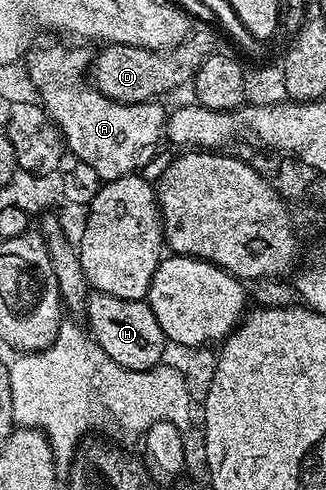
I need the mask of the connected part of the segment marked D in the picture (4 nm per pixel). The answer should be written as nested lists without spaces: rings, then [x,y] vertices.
[[[198,29],[191,30],[182,43],[177,43],[164,51],[153,51],[136,45],[128,45],[125,41],[114,41],[103,47],[106,48],[95,57],[94,68],[88,71],[88,75],[92,80],[94,90],[117,103],[149,103],[155,97],[162,97],[158,95],[168,94],[173,89],[174,83],[189,84],[194,74],[200,69],[200,65],[204,65],[204,61],[208,61],[208,57],[212,57],[219,50],[217,33],[198,31]]]

